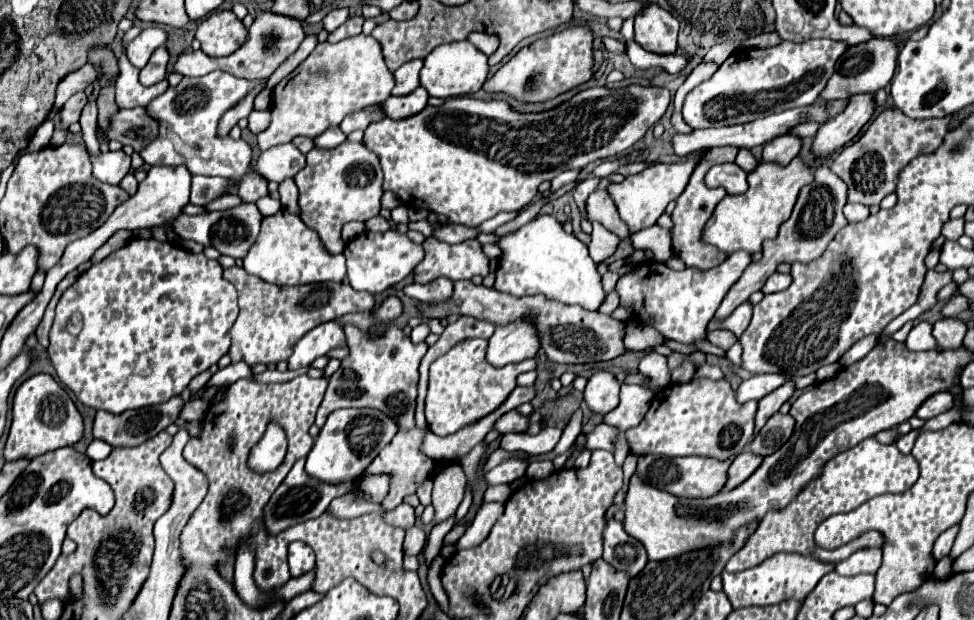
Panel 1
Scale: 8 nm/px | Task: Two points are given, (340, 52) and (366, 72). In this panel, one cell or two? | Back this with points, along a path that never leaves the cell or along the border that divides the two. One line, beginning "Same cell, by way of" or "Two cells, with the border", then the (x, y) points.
Same cell, by way of (351, 62)

